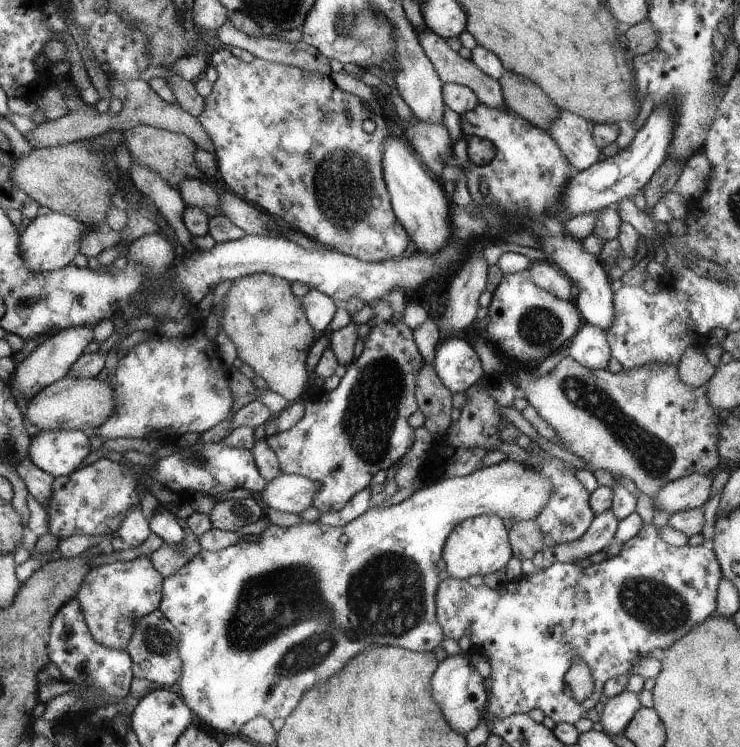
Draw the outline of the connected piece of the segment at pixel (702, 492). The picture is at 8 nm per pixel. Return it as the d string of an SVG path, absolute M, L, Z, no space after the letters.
M692 473L684 478L668 482L658 490L653 500L655 510L666 510L670 514L692 510L704 505L712 493L714 473L706 475Z

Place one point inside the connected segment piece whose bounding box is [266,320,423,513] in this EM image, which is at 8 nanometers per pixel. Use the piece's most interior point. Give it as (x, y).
(346, 435)

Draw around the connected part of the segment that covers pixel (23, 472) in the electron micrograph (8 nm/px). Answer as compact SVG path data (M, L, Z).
M20 458L16 460L16 468L20 478L26 484L26 488L32 496L42 505L48 500L52 500L52 484L54 477L40 468L36 468L29 458Z

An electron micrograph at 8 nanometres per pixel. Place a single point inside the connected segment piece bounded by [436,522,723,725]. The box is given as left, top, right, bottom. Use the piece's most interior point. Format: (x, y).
(612, 614)

